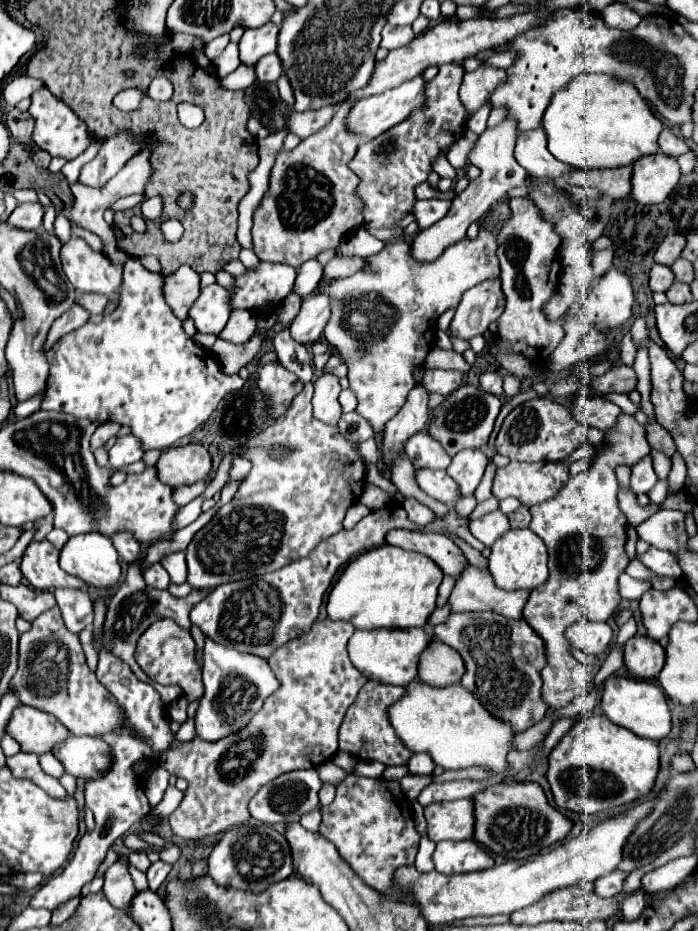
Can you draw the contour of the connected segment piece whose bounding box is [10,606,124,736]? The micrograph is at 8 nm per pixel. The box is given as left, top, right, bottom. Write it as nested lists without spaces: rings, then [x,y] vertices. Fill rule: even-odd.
[[[58,606],[40,614],[32,628],[20,634],[18,670],[10,690],[20,694],[22,704],[54,714],[76,736],[102,736],[124,722],[120,706],[88,668],[78,634],[66,630]]]

